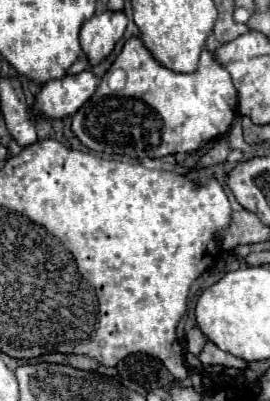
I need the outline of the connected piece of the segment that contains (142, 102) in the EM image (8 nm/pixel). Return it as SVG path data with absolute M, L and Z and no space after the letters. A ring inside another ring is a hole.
M130 37L124 43L124 49L116 57L116 61L112 63L110 71L114 69L122 69L126 73L126 87L122 91L112 91L108 87L108 73L106 73L96 93L82 105L82 109L74 115L72 121L74 135L92 151L126 155L130 159L166 157L172 153L196 151L202 143L208 143L224 135L234 119L236 105L238 105L236 87L230 79L230 73L220 63L216 63L214 53L210 53L208 49L202 49L200 63L194 73L176 73L164 67L162 63L158 63L154 55L144 47L140 37Z

